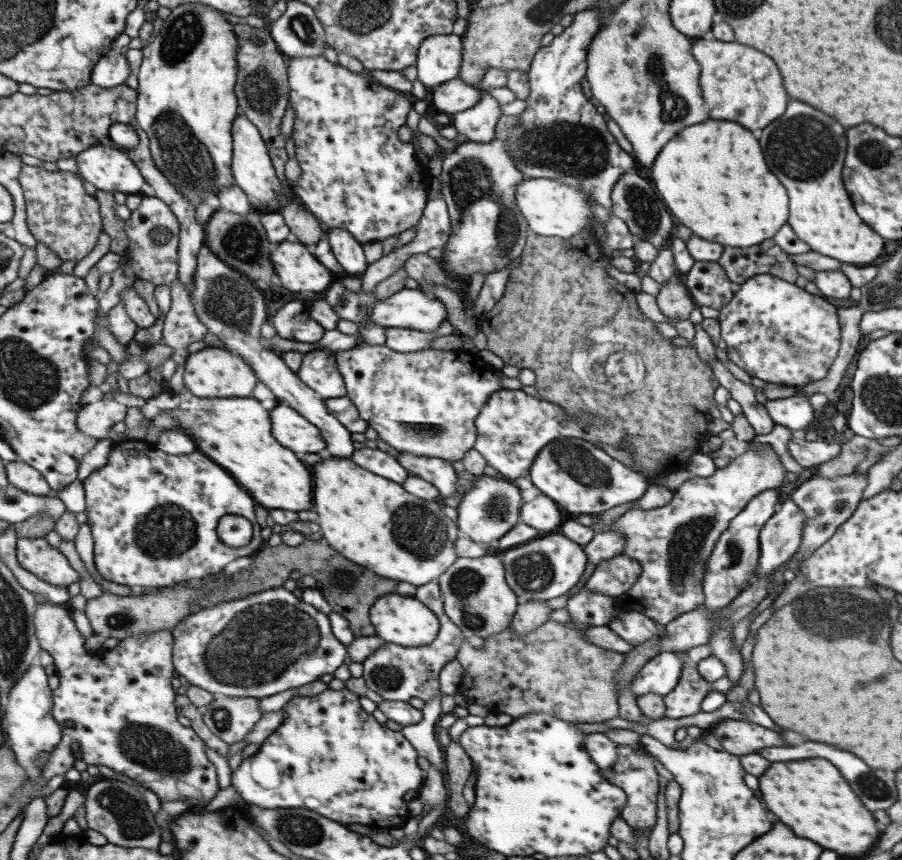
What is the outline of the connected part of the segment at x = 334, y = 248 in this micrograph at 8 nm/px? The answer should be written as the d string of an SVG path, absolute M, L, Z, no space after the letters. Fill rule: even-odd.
M326 229L327 240L335 260L348 275L360 276L368 263L364 259L362 244L347 230Z

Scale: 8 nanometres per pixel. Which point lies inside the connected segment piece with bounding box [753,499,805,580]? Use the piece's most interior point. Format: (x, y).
(779, 538)

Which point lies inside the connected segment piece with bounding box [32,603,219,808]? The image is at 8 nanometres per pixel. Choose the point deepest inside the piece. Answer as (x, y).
(115, 708)

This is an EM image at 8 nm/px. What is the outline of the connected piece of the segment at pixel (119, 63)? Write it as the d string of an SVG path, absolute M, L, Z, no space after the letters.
M110 50L95 62L89 83L101 88L110 88L123 84L131 73L125 57L117 51Z

